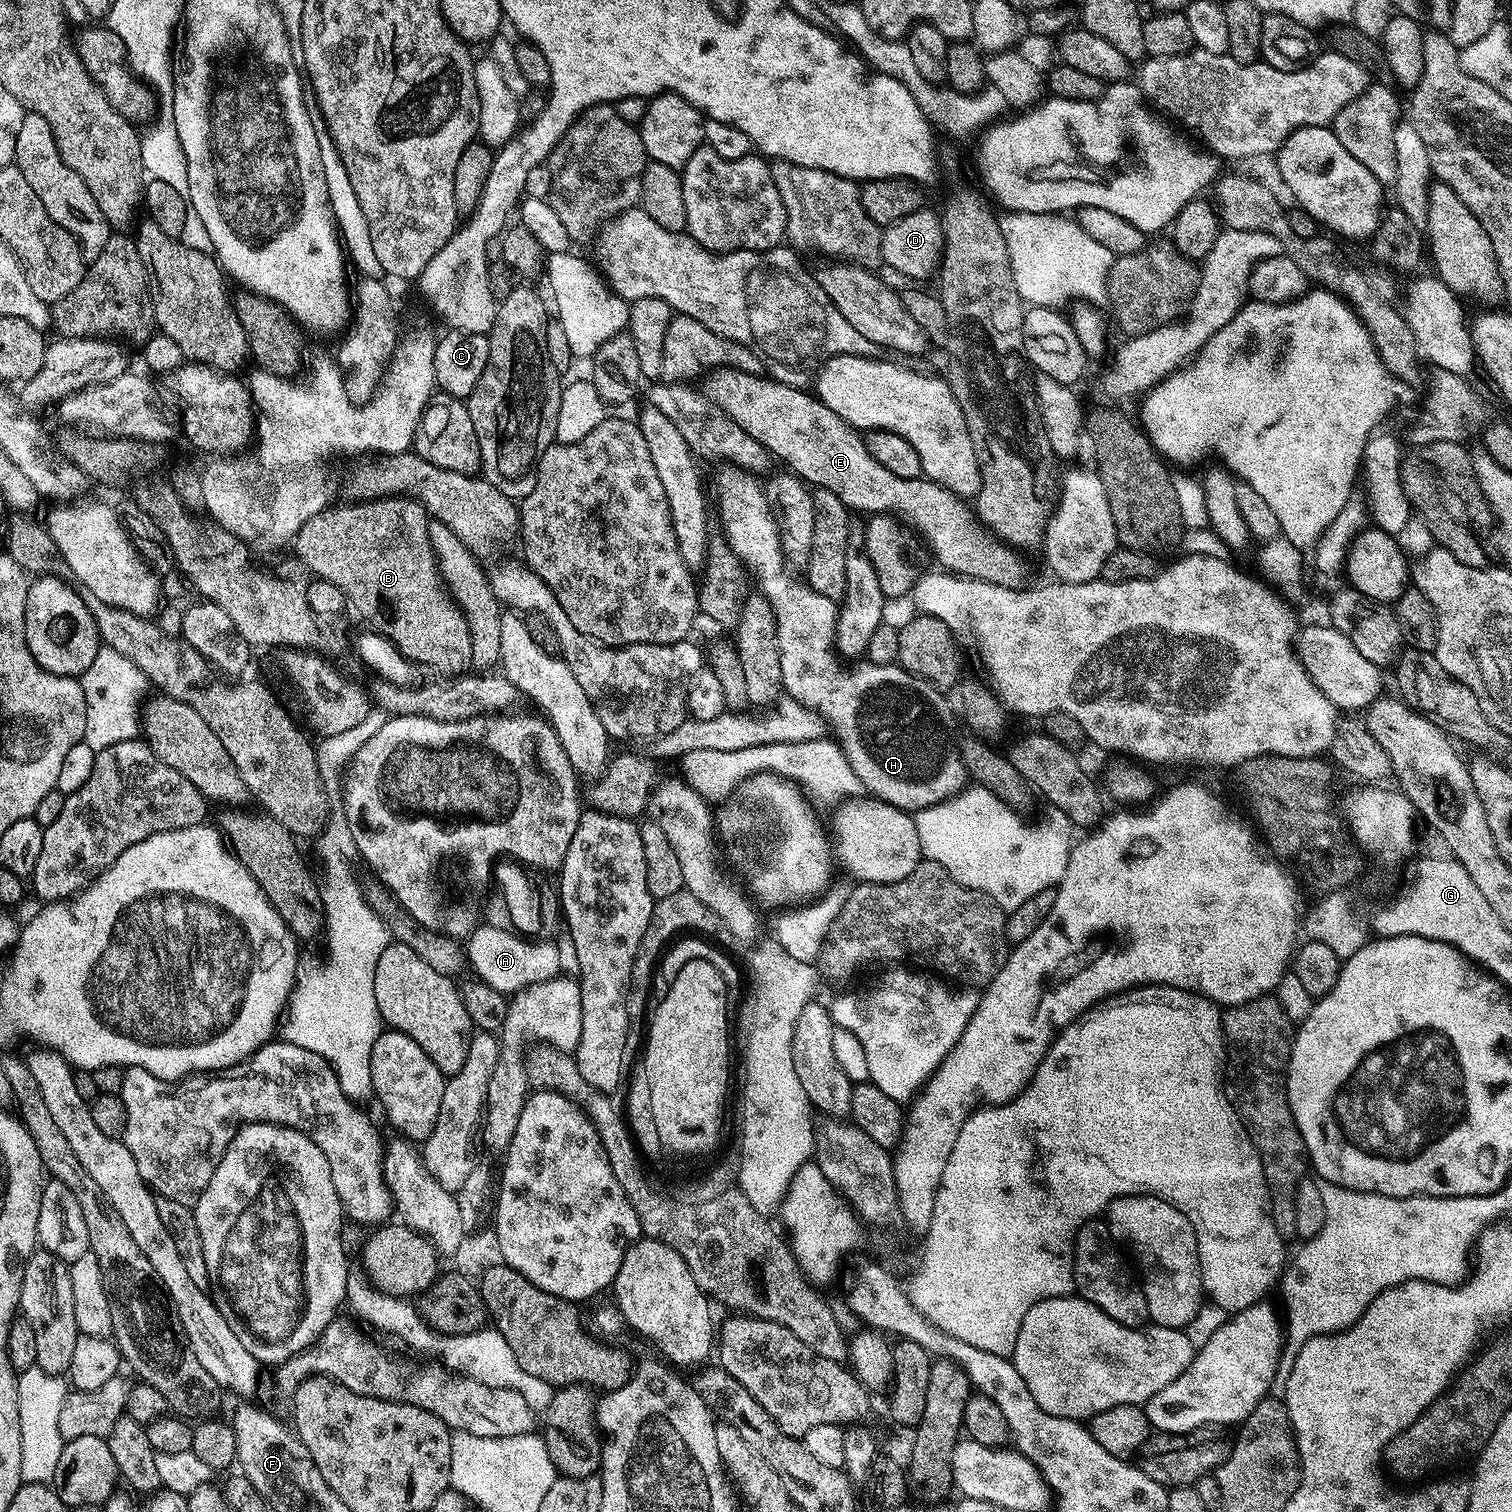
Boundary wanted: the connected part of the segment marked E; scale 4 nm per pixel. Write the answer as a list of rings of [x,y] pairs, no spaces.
[[[721,369],[707,380],[706,395],[750,438],[754,438],[761,449],[773,452],[781,460],[783,467],[797,474],[808,486],[825,488],[830,494],[838,494],[842,502],[853,513],[888,514],[888,480],[892,480],[890,470],[881,466],[875,458],[870,458],[870,450],[864,445],[864,436],[851,424],[846,423],[830,406],[826,406],[815,395],[803,392],[792,384],[783,384],[780,380],[763,380],[765,377],[750,372],[735,372],[732,369]]]

